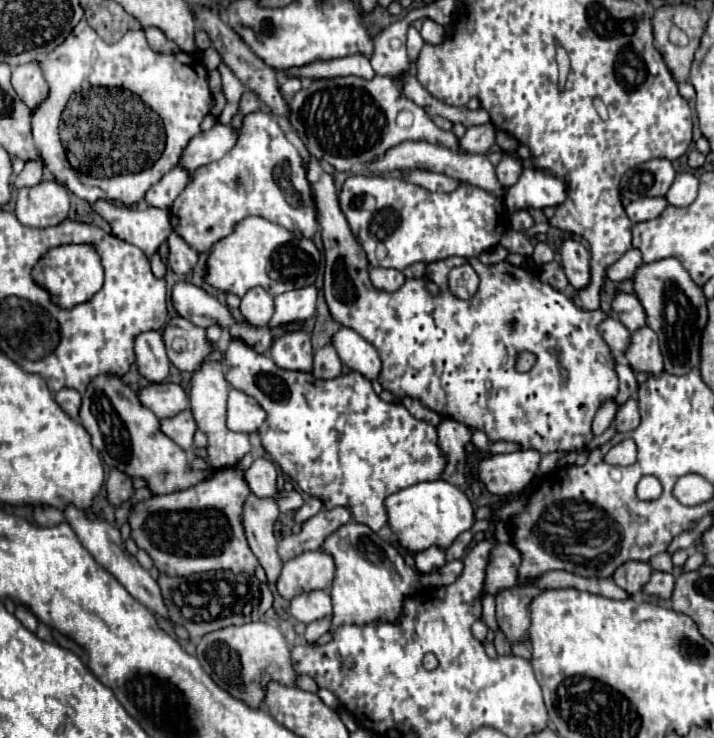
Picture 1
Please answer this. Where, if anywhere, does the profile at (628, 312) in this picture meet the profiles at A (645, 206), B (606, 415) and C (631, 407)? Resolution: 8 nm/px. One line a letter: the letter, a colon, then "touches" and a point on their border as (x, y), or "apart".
A: apart
B: apart
C: apart

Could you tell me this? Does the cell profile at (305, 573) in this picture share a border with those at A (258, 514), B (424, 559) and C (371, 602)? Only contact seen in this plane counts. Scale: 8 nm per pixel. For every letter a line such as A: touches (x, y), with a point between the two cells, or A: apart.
A: touches (279, 573)
B: apart
C: touches (335, 566)

